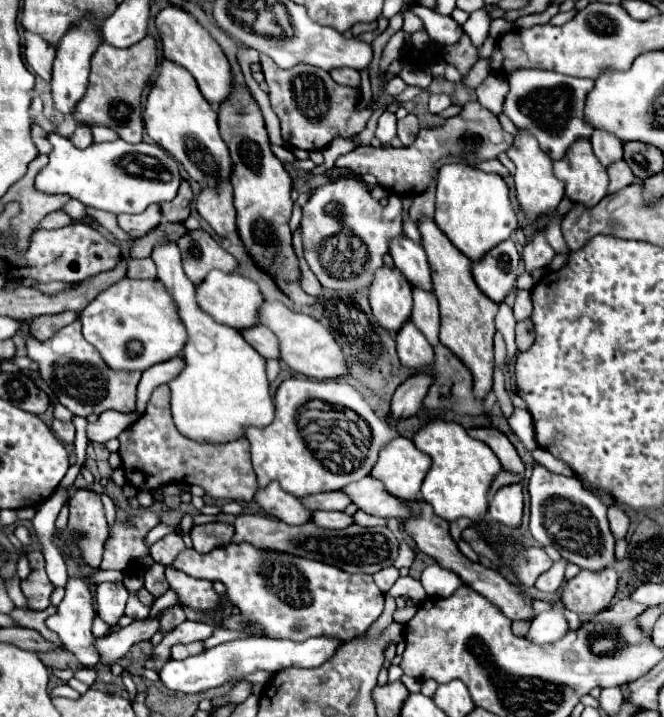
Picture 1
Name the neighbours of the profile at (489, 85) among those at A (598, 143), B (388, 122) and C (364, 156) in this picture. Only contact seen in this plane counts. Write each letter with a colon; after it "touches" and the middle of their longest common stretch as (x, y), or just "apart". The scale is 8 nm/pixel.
A: apart
B: apart
C: touches (487, 108)

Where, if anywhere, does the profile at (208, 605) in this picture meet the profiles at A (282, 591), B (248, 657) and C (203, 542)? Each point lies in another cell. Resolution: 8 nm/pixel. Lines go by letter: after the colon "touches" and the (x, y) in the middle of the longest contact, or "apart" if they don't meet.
A: touches (189, 575)
B: apart
C: apart

